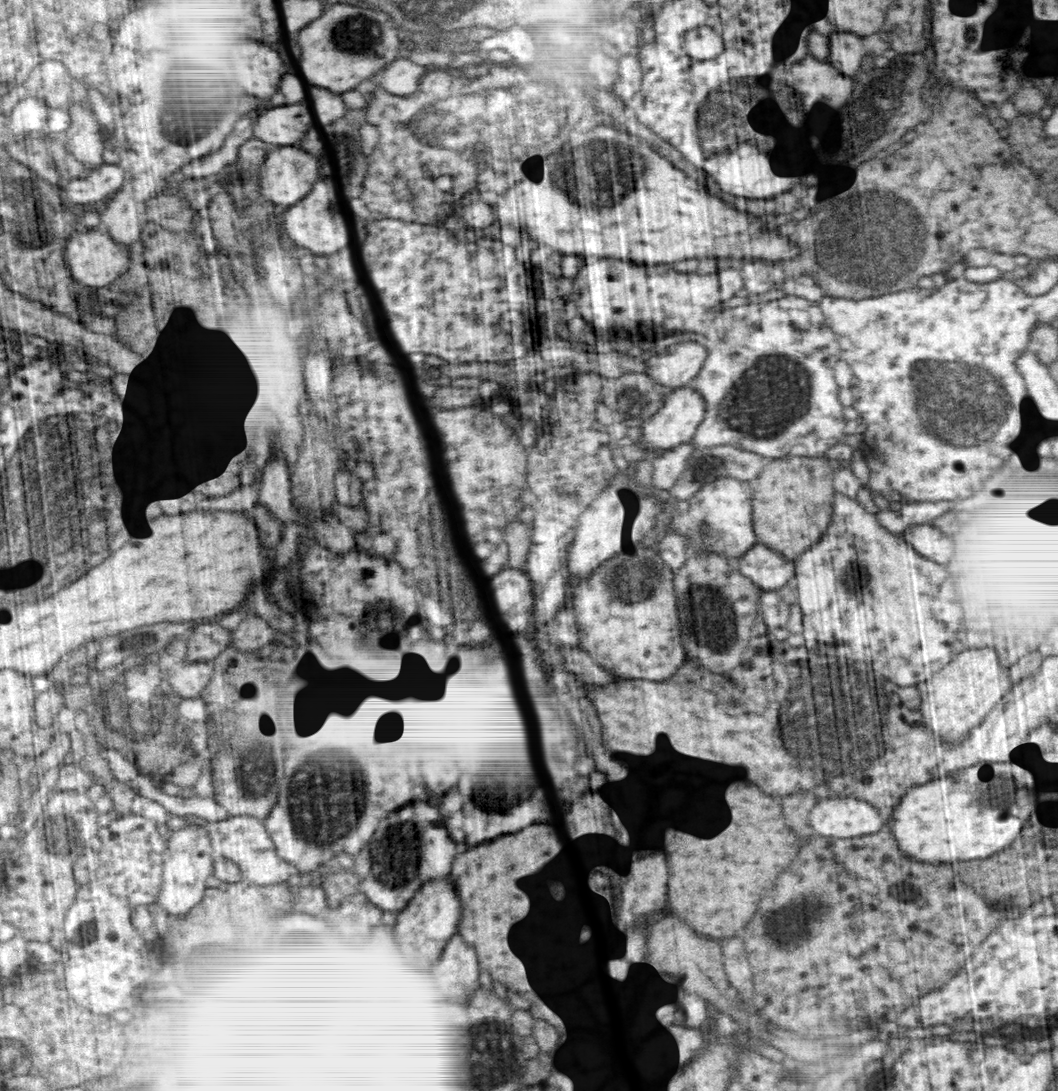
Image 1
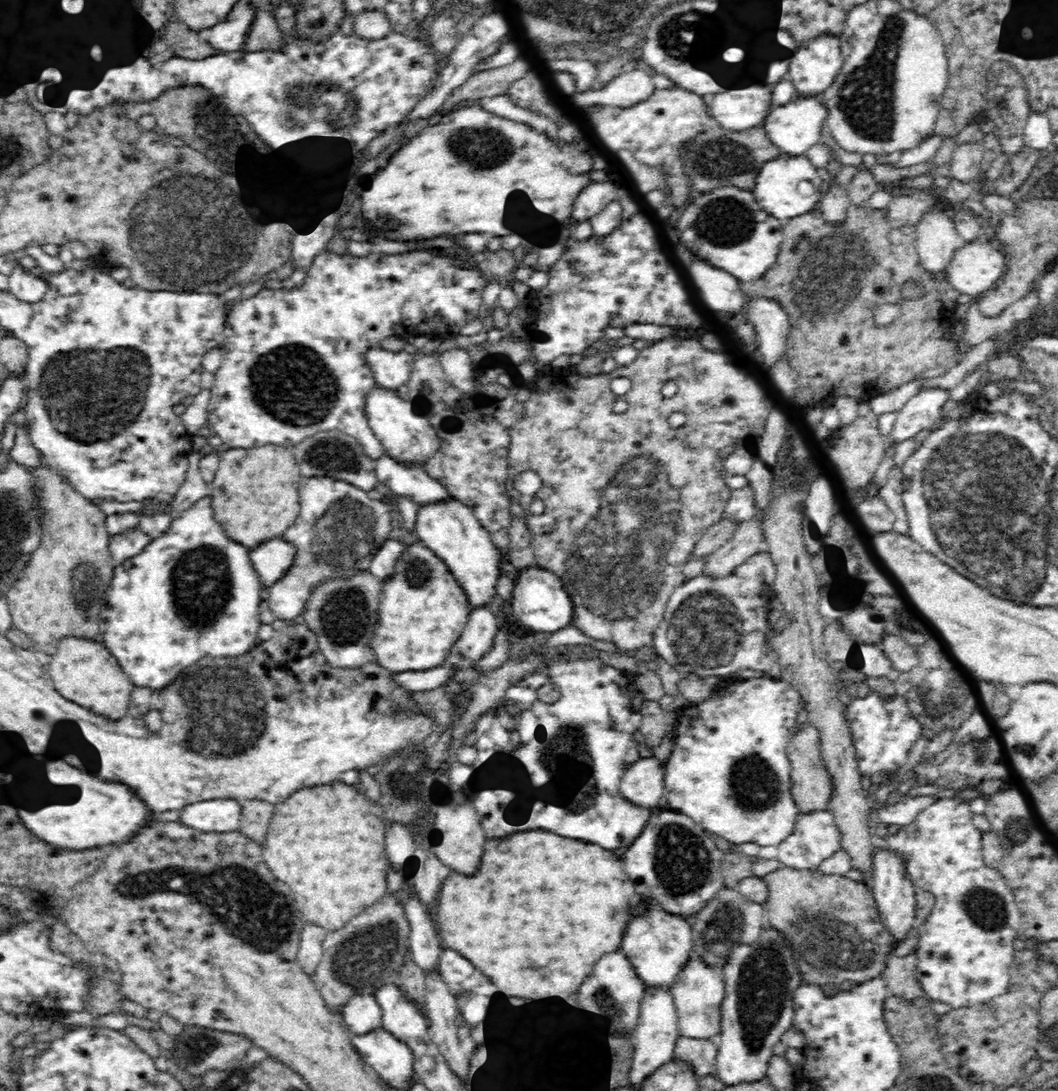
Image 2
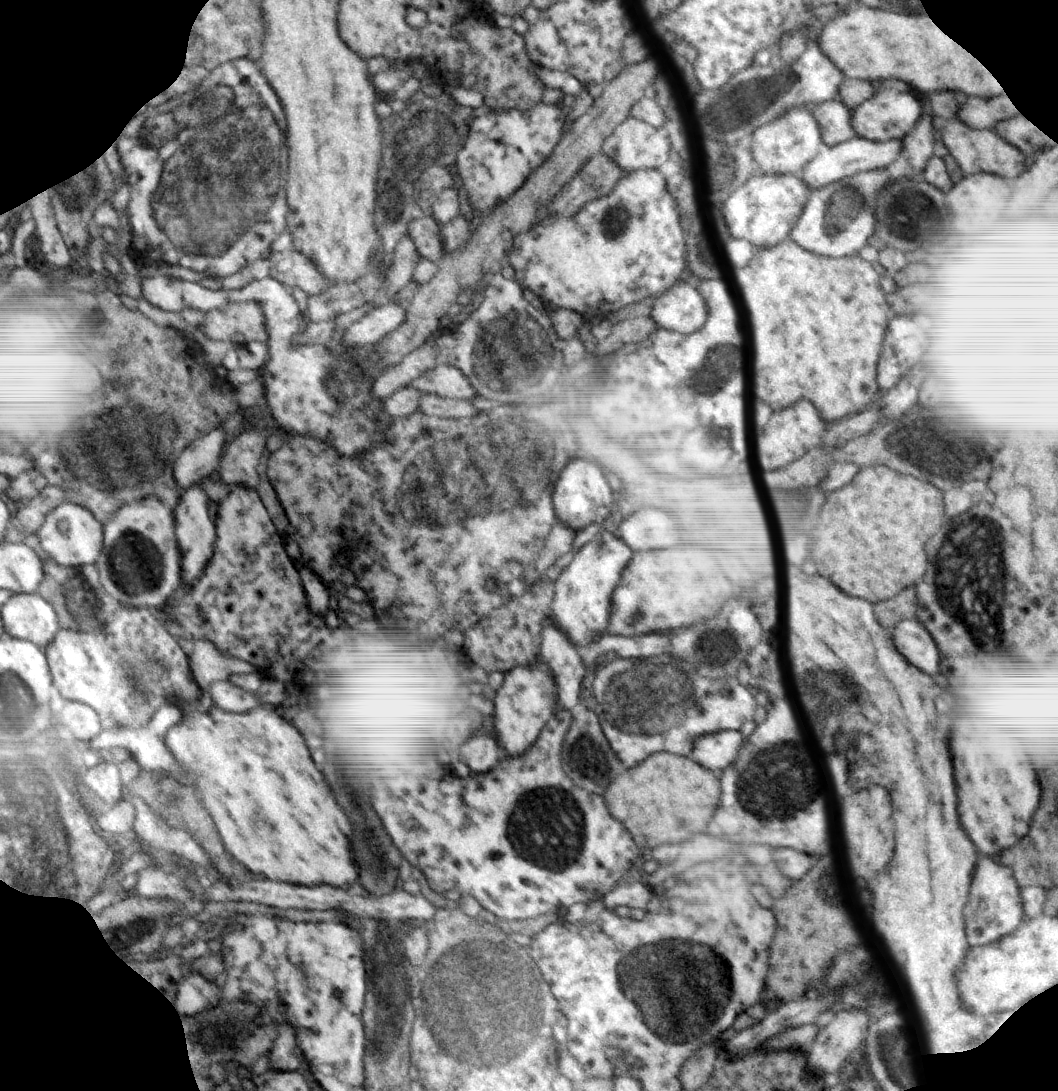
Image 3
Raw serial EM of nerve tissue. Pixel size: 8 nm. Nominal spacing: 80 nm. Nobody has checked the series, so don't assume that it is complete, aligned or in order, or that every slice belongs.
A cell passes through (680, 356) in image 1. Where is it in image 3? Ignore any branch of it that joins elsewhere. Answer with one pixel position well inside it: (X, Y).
(480, 752)

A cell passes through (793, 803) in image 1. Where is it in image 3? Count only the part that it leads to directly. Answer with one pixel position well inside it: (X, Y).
(903, 606)

